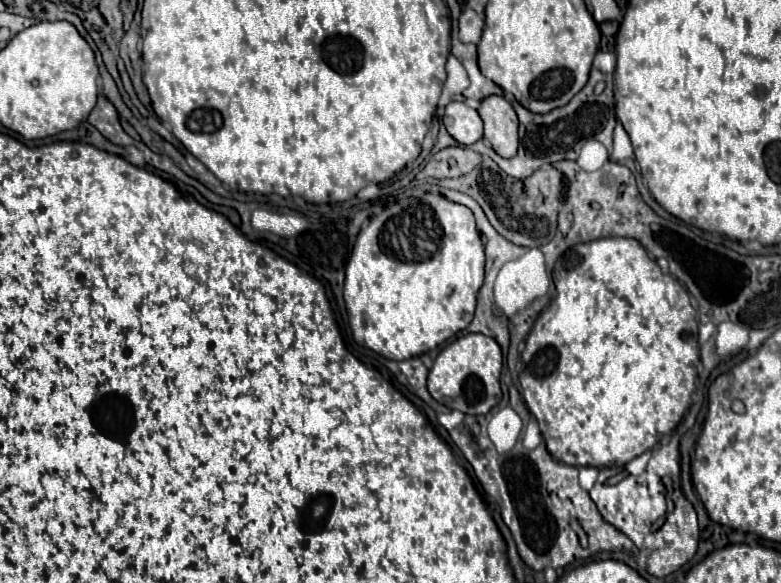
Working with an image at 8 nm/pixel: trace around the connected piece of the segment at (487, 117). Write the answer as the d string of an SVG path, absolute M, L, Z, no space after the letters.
M489 95L479 105L479 115L485 123L485 139L505 159L517 153L517 115L509 101L501 95Z

